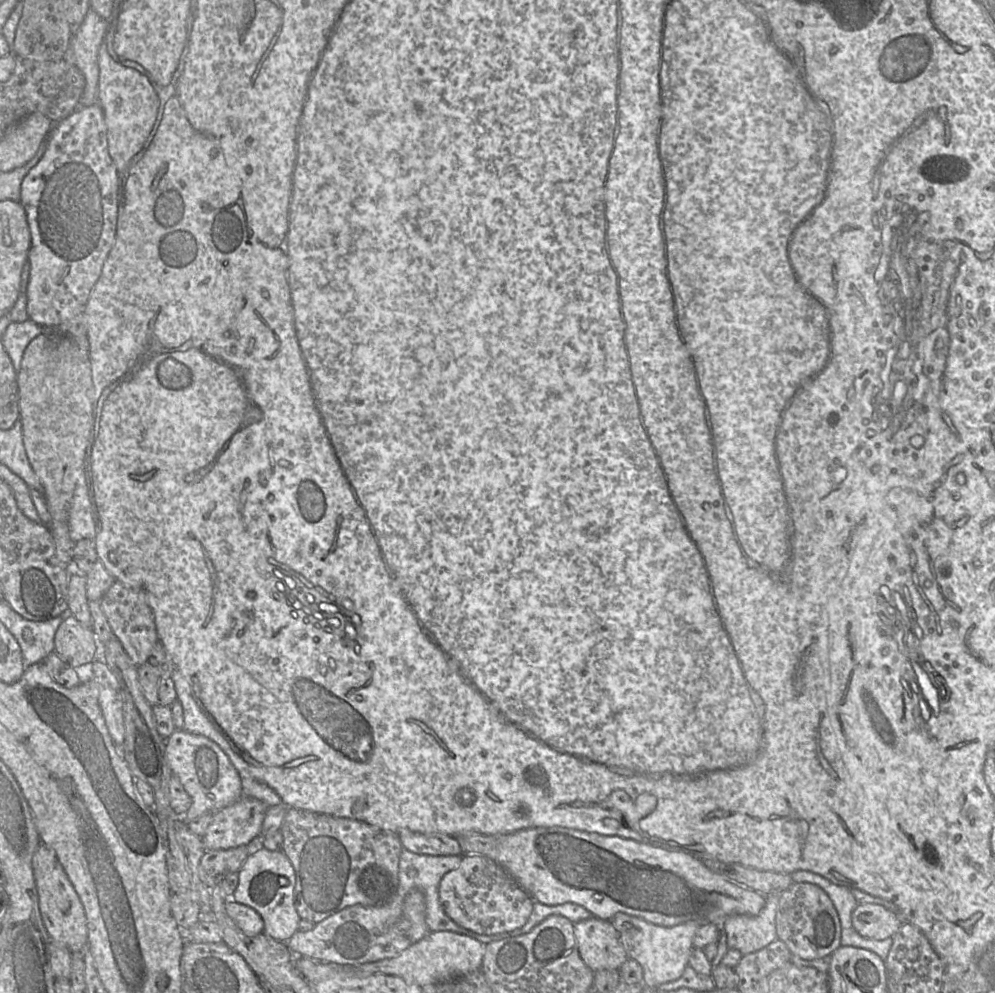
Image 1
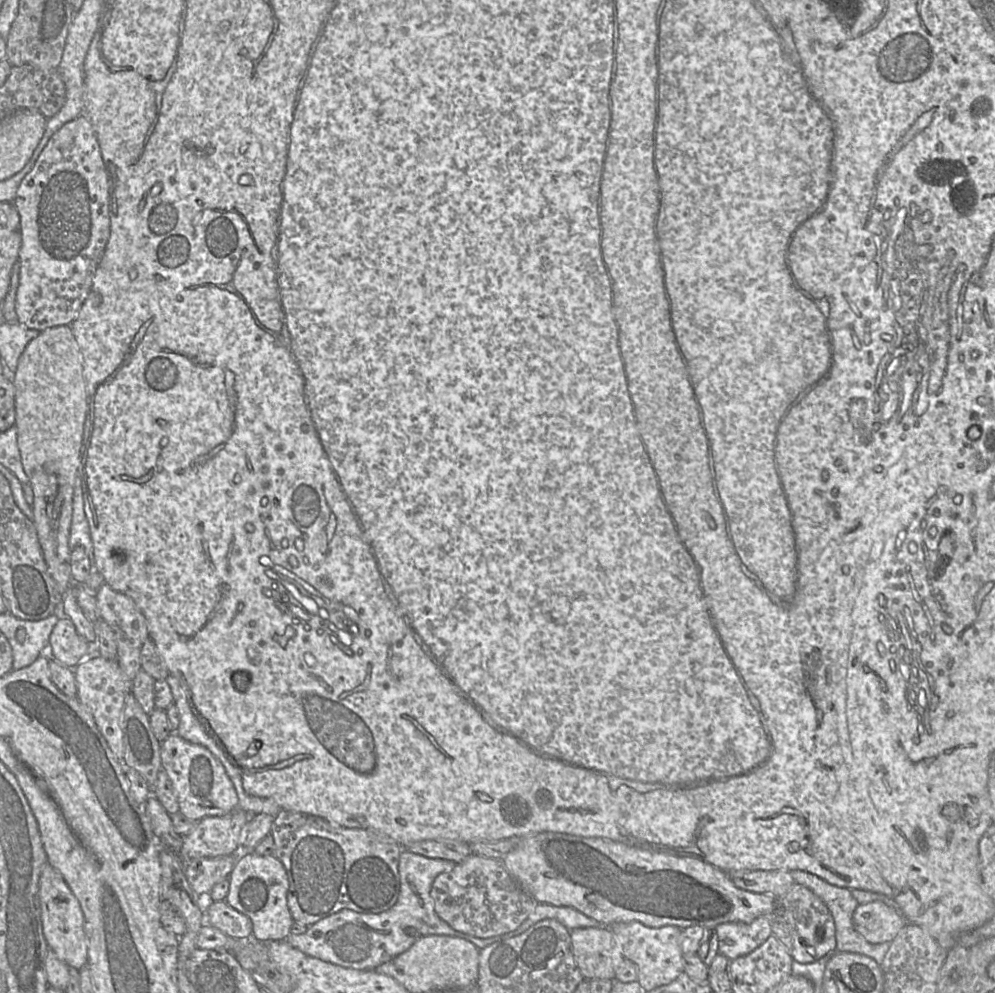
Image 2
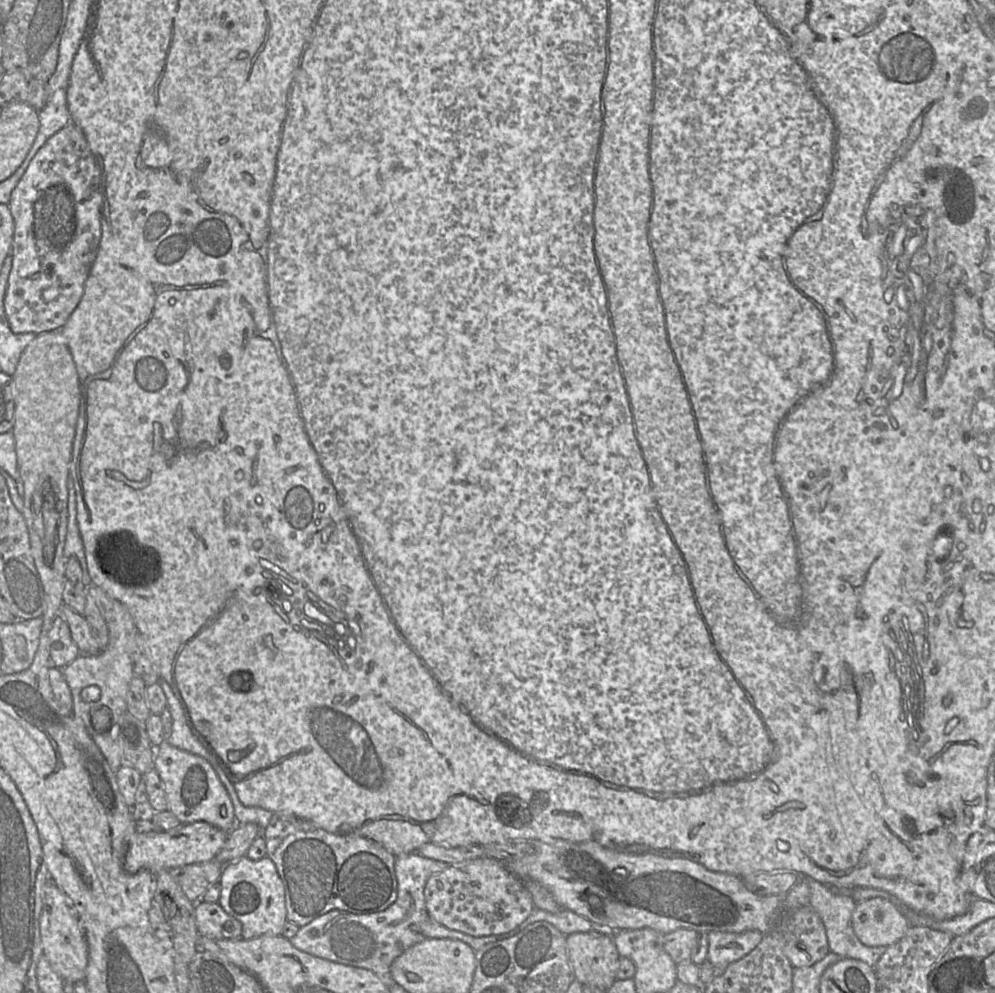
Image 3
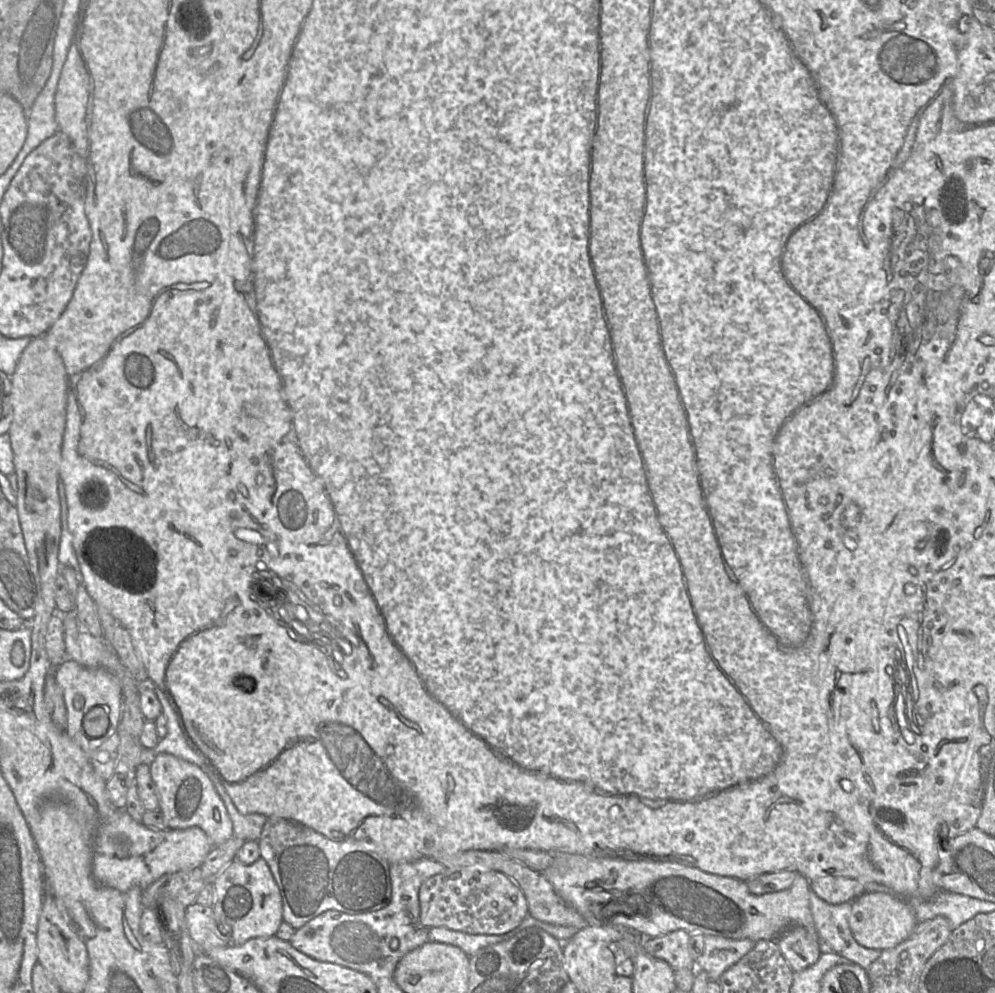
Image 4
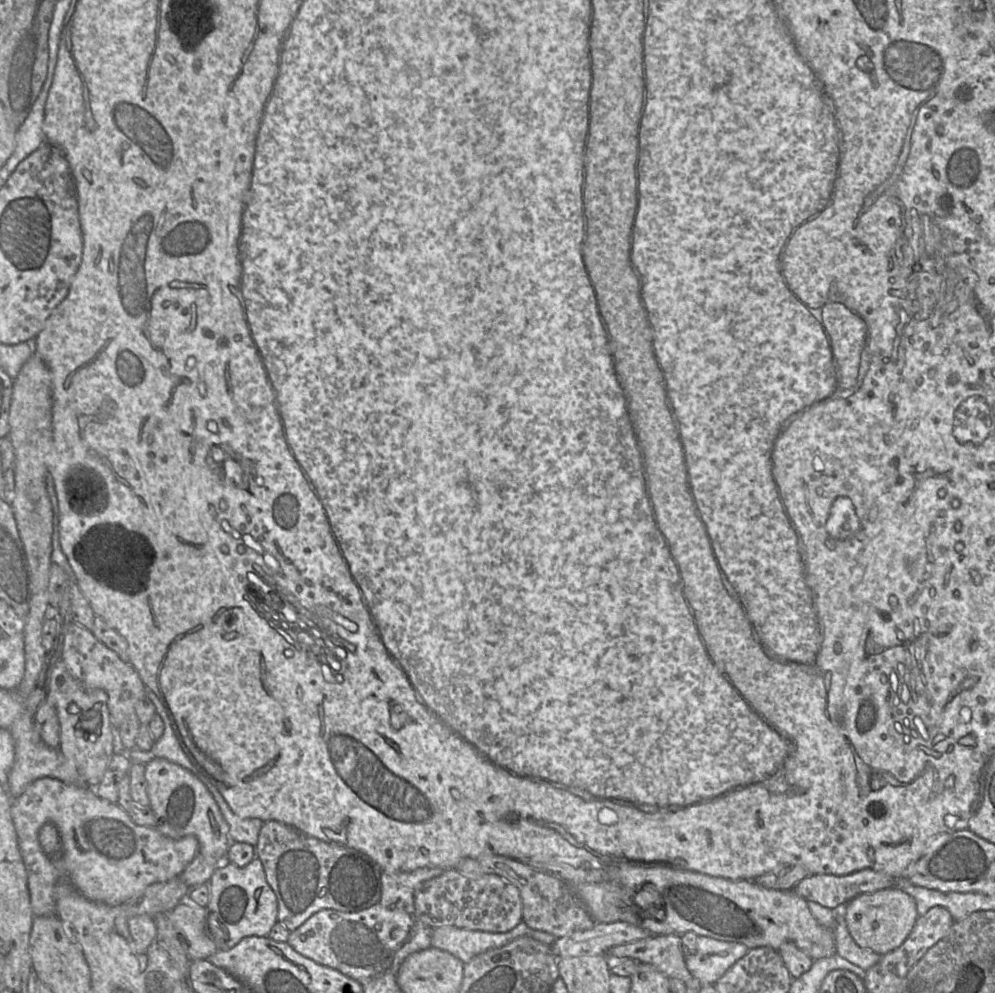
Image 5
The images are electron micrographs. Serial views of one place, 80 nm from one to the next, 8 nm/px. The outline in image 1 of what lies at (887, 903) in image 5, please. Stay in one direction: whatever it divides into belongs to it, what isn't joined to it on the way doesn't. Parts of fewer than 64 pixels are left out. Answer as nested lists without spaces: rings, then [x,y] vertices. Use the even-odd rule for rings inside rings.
[[[872,903],[858,904],[851,918],[855,931],[871,940],[893,937],[903,923],[898,914]]]

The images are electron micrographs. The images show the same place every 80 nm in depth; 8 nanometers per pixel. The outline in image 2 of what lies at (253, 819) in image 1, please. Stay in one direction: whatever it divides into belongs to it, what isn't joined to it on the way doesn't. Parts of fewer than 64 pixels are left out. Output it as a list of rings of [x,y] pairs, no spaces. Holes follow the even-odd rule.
[[[237,807],[225,816],[208,816],[196,828],[183,836],[179,855],[185,863],[198,858],[236,855],[243,827],[255,815]]]

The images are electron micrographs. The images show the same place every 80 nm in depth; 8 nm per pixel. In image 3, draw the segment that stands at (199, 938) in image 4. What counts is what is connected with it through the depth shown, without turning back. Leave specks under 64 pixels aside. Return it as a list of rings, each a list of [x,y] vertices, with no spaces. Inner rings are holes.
[[[199,902],[195,905],[195,921],[199,936],[211,939],[225,939],[223,934],[229,932],[225,923],[232,920],[223,908],[216,903]]]

